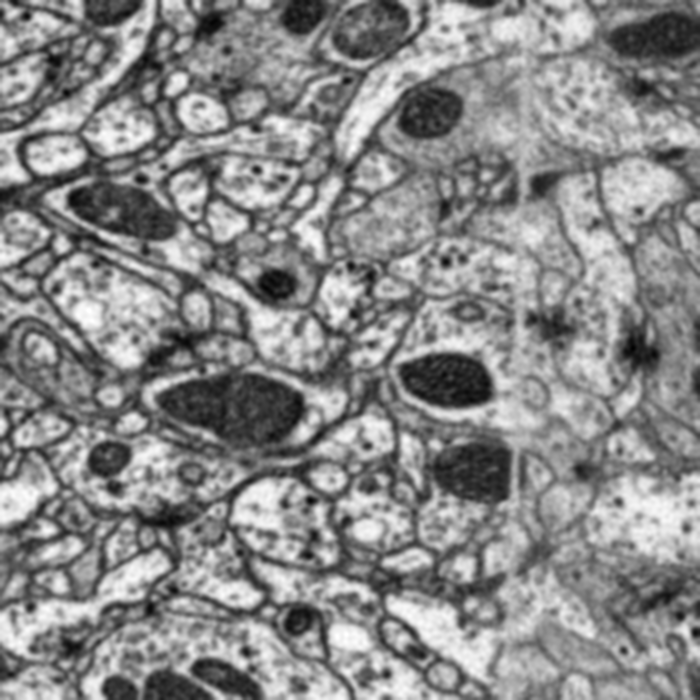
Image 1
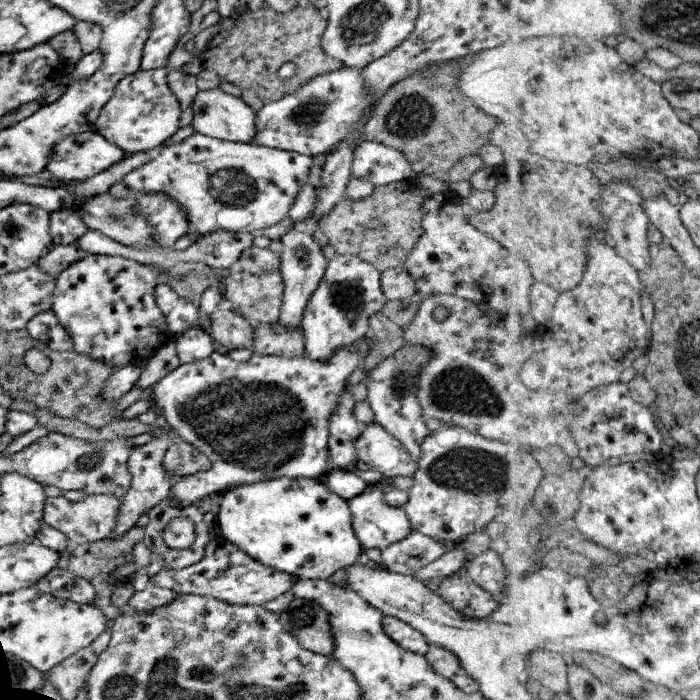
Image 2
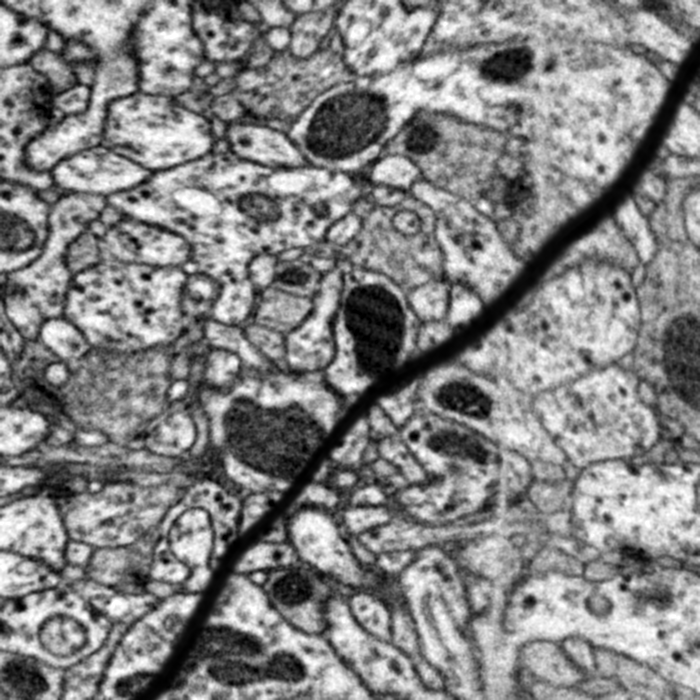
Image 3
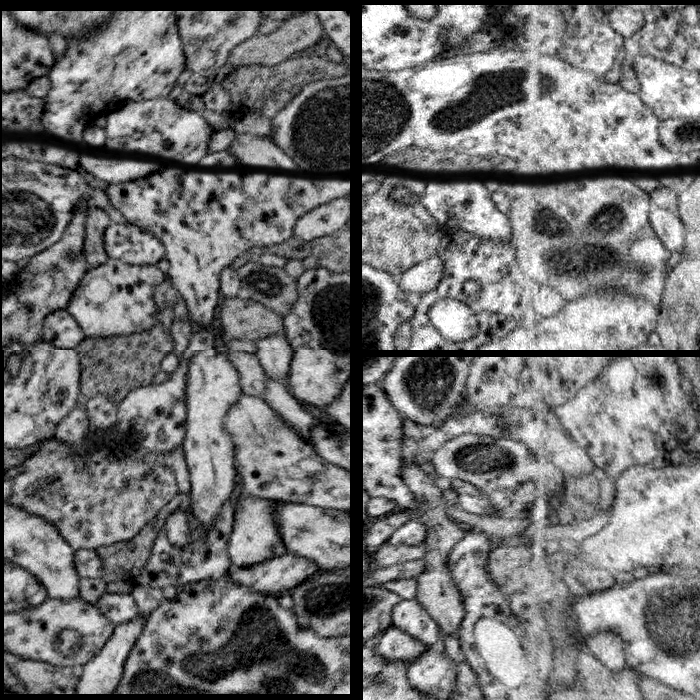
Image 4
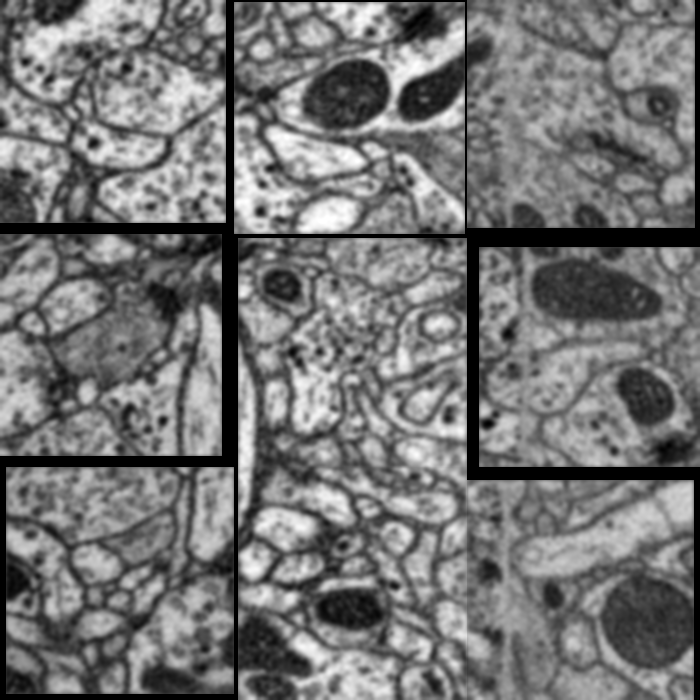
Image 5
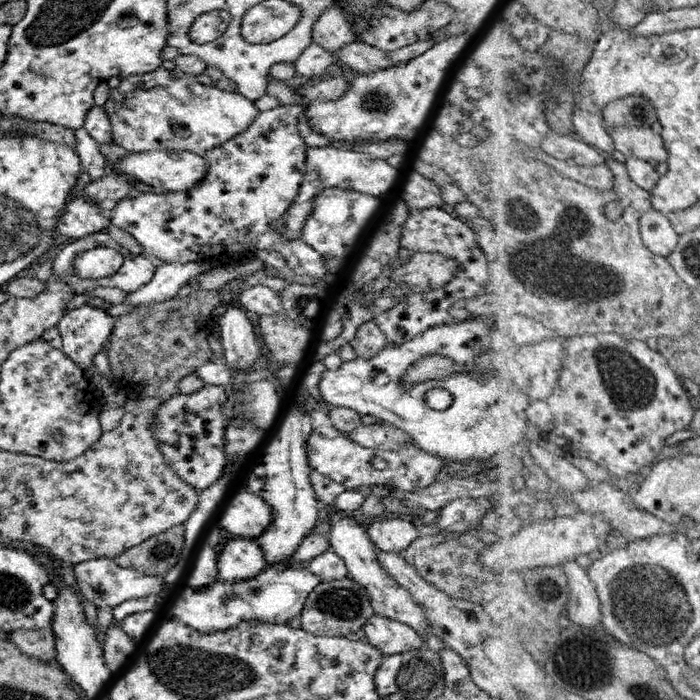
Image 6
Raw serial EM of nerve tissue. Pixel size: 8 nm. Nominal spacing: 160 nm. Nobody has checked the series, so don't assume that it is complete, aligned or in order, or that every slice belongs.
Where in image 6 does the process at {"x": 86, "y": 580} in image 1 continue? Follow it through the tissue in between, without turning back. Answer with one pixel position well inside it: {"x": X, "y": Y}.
{"x": 153, "y": 558}

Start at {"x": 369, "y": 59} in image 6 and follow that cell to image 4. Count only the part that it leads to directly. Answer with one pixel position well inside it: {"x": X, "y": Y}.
{"x": 295, "y": 35}

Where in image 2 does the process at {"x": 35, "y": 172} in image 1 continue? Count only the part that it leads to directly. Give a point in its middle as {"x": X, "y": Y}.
{"x": 74, "y": 159}

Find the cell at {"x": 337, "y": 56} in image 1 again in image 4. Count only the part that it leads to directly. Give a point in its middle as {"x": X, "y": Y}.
{"x": 372, "y": 18}

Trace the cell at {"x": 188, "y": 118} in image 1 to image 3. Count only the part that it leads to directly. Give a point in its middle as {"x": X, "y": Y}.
{"x": 256, "y": 143}

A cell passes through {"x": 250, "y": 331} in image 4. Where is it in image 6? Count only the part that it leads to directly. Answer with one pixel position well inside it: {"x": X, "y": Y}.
{"x": 287, "y": 342}

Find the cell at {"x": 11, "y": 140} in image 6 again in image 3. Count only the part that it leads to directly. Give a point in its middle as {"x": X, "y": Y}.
{"x": 5, "y": 233}

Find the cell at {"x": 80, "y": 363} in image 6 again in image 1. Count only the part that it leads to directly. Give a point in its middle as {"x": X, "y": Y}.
{"x": 125, "y": 319}

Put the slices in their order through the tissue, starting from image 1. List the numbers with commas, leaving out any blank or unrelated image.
1, 2, 3, 4, 5, 6

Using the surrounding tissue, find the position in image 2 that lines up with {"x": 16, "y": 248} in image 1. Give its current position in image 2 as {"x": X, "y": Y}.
{"x": 20, "y": 256}

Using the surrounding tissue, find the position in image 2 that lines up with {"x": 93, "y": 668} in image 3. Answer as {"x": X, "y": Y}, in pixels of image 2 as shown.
{"x": 91, "y": 668}

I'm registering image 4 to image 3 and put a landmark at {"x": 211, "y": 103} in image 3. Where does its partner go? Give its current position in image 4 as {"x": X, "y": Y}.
{"x": 196, "y": 103}

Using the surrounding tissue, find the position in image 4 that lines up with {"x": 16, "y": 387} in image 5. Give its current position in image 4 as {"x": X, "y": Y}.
{"x": 41, "y": 386}

